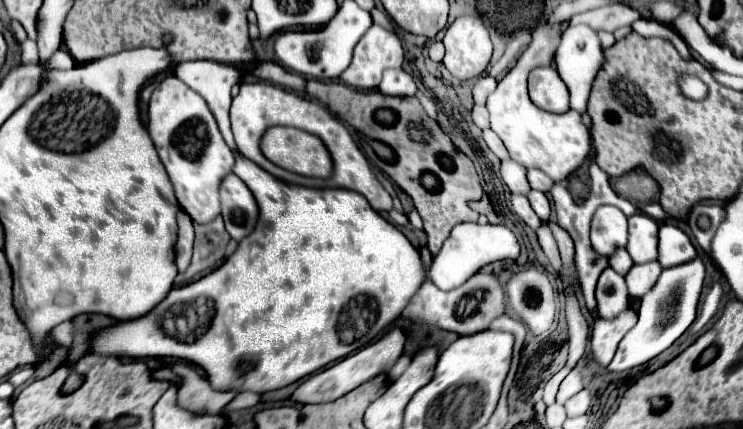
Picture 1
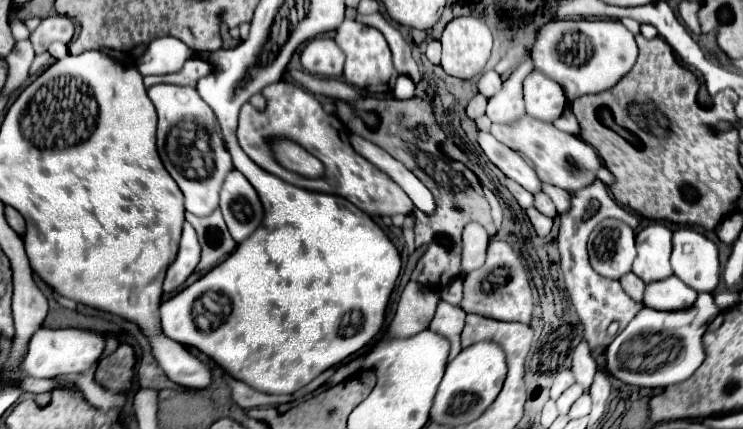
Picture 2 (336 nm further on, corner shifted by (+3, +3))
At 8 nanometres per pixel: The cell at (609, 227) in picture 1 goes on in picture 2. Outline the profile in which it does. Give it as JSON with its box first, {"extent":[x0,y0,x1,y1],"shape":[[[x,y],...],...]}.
{"extent":[590,220,636,280],"shape":[[[604,220],[590,234],[590,266],[604,278],[620,280],[636,258],[634,230],[620,220]]]}

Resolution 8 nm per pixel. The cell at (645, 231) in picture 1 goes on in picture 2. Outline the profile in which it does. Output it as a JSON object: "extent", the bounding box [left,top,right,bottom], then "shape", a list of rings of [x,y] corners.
{"extent":[632,222,672,284],"shape":[[[654,222],[646,226],[636,236],[638,256],[634,260],[632,272],[642,278],[646,284],[664,280],[672,276],[670,252],[672,252],[672,230],[662,222]]]}

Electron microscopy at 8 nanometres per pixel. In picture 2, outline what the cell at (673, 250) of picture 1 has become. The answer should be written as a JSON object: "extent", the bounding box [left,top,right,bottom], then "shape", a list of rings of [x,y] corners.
{"extent":[672,228,720,292],"shape":[[[690,228],[674,232],[672,270],[696,292],[714,292],[720,282],[718,248],[712,240]]]}

